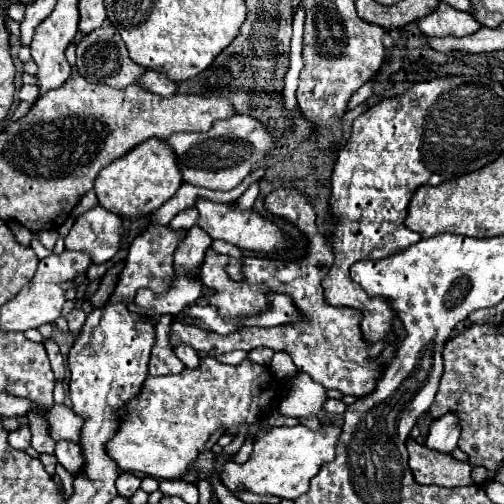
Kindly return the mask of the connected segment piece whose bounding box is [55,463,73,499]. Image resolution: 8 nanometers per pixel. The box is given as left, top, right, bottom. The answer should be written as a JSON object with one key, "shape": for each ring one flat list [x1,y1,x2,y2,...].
{"shape":[[59,463,55,467,55,473,59,476,65,490,65,498,68,499,73,493,73,477]]}

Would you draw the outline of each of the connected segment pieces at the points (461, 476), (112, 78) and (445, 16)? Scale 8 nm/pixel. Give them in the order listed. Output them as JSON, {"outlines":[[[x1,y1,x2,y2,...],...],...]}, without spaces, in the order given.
{"outlines":[[[408,439,406,447,410,453,410,469,418,483,438,487,474,485,472,463,456,461,452,455,440,455,438,451,428,451,428,447,416,443,414,439]],[[106,23,104,27,98,27,96,31,84,35,78,41,76,57,78,57,76,59,78,73,84,75,84,79,88,79,90,83,100,83,100,85,110,85,110,87,126,87,126,85,136,85,136,75,144,73,144,67,132,63,120,33,110,23]],[[440,3,432,13,428,13,426,17,422,17,416,23,418,23,418,29,422,29,422,33,426,33,426,35,464,37,464,35,470,35,472,31,480,29,480,23,476,23,470,17,472,15,460,13,452,7,448,7,446,3]]]}

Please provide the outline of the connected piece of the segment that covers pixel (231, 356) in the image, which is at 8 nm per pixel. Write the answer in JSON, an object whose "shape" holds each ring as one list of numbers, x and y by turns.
{"shape":[[230,351,230,353,222,353,222,355,216,355,216,359,220,359,222,363,228,363,228,365,232,365,232,363,242,363,244,359,246,359,246,351]]}

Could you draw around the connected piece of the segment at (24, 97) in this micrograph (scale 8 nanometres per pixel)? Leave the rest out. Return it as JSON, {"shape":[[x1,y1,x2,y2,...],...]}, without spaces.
{"shape":[[22,85,19,92,19,98,21,101,26,101,33,104,39,97,39,89,37,85]]}

